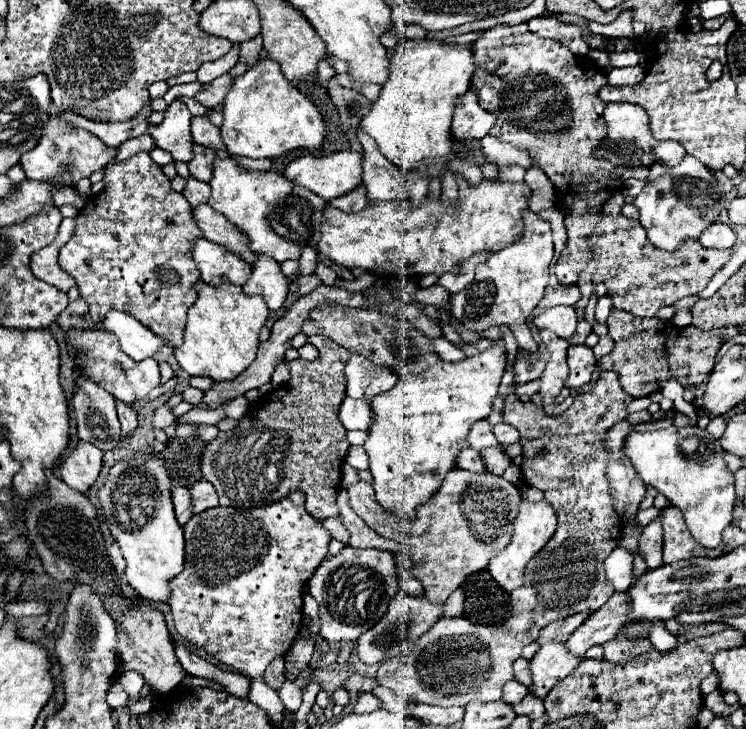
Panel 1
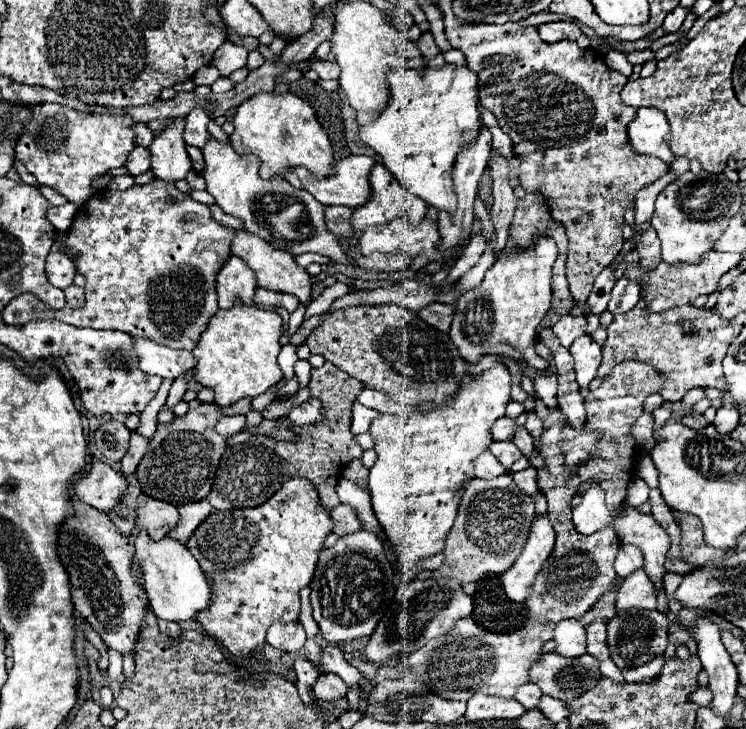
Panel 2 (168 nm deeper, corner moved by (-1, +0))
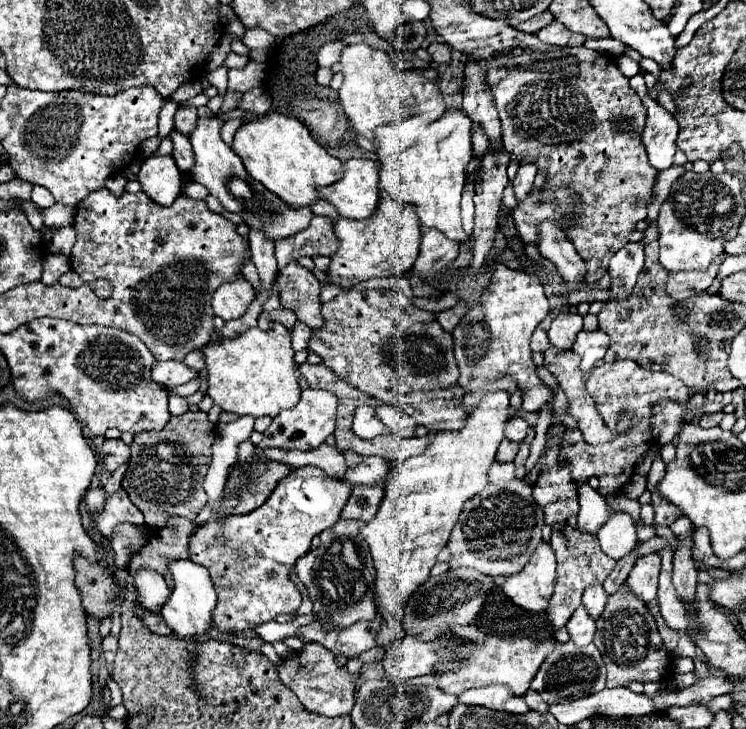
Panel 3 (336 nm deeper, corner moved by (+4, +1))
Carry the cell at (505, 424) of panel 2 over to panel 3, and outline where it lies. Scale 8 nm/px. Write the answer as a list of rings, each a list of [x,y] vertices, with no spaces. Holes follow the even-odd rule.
[[[510,419],[508,423],[506,423],[506,437],[510,439],[510,441],[518,441],[518,443],[522,443],[524,441],[524,437],[528,435],[528,431],[530,431],[530,425],[524,421],[524,419]]]

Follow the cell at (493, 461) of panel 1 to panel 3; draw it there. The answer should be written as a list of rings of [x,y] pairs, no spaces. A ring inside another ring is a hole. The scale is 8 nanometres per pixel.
[[[504,439],[504,441],[500,443],[500,447],[498,447],[496,461],[498,461],[498,463],[514,461],[514,457],[516,457],[516,453],[518,453],[518,447],[520,447],[520,443],[514,443],[514,441],[510,441],[510,439]]]

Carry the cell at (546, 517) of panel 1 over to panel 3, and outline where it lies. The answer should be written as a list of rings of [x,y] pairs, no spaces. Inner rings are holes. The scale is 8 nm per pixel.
[[[540,543],[530,563],[520,573],[510,575],[502,591],[524,611],[540,613],[546,611],[550,595],[554,593],[554,579],[556,579],[554,551],[548,543]]]

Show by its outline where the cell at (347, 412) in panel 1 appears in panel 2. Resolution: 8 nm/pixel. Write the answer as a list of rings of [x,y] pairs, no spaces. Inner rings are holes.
[[[359,402],[353,404],[351,414],[353,414],[353,422],[351,422],[351,432],[353,432],[353,434],[363,434],[363,432],[367,432],[371,420],[379,416],[379,412],[375,412],[373,408],[367,408],[367,406],[359,404]]]

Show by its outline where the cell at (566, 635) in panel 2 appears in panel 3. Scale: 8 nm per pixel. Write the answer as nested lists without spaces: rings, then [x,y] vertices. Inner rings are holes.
[[[580,605],[574,615],[570,617],[568,625],[566,625],[568,633],[570,633],[570,639],[576,643],[576,645],[588,645],[592,639],[594,639],[594,631],[596,631],[596,623],[594,619],[590,619],[588,611],[584,605]]]

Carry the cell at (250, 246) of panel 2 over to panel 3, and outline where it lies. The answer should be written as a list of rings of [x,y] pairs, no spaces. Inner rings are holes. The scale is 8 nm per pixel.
[[[292,261],[278,273],[276,279],[280,285],[280,301],[284,309],[292,309],[298,315],[298,321],[306,323],[312,329],[322,327],[322,303],[318,297],[320,281],[314,277],[314,273]]]

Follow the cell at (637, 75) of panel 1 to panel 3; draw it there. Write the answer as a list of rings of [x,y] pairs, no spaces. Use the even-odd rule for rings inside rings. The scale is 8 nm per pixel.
[[[641,72],[630,78],[629,83],[648,109],[642,141],[646,145],[650,165],[658,171],[664,171],[672,167],[672,161],[674,161],[678,121],[674,119],[674,115],[670,115],[664,107],[660,107],[654,99],[648,97],[647,86]]]

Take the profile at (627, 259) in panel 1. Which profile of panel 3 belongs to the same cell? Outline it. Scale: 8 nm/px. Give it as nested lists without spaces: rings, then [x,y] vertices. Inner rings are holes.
[[[722,255],[714,259],[714,263],[708,267],[708,271],[678,271],[670,273],[670,281],[666,285],[666,293],[674,299],[688,299],[700,291],[706,291],[722,263]]]

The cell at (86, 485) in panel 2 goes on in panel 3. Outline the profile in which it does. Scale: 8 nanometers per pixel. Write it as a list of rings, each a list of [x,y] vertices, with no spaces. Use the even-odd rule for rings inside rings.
[[[124,489],[116,491],[112,497],[104,501],[104,511],[98,513],[96,519],[98,519],[98,529],[106,539],[112,539],[120,523],[130,523],[134,527],[140,527],[144,523],[142,511],[134,507],[134,503],[128,499]]]

